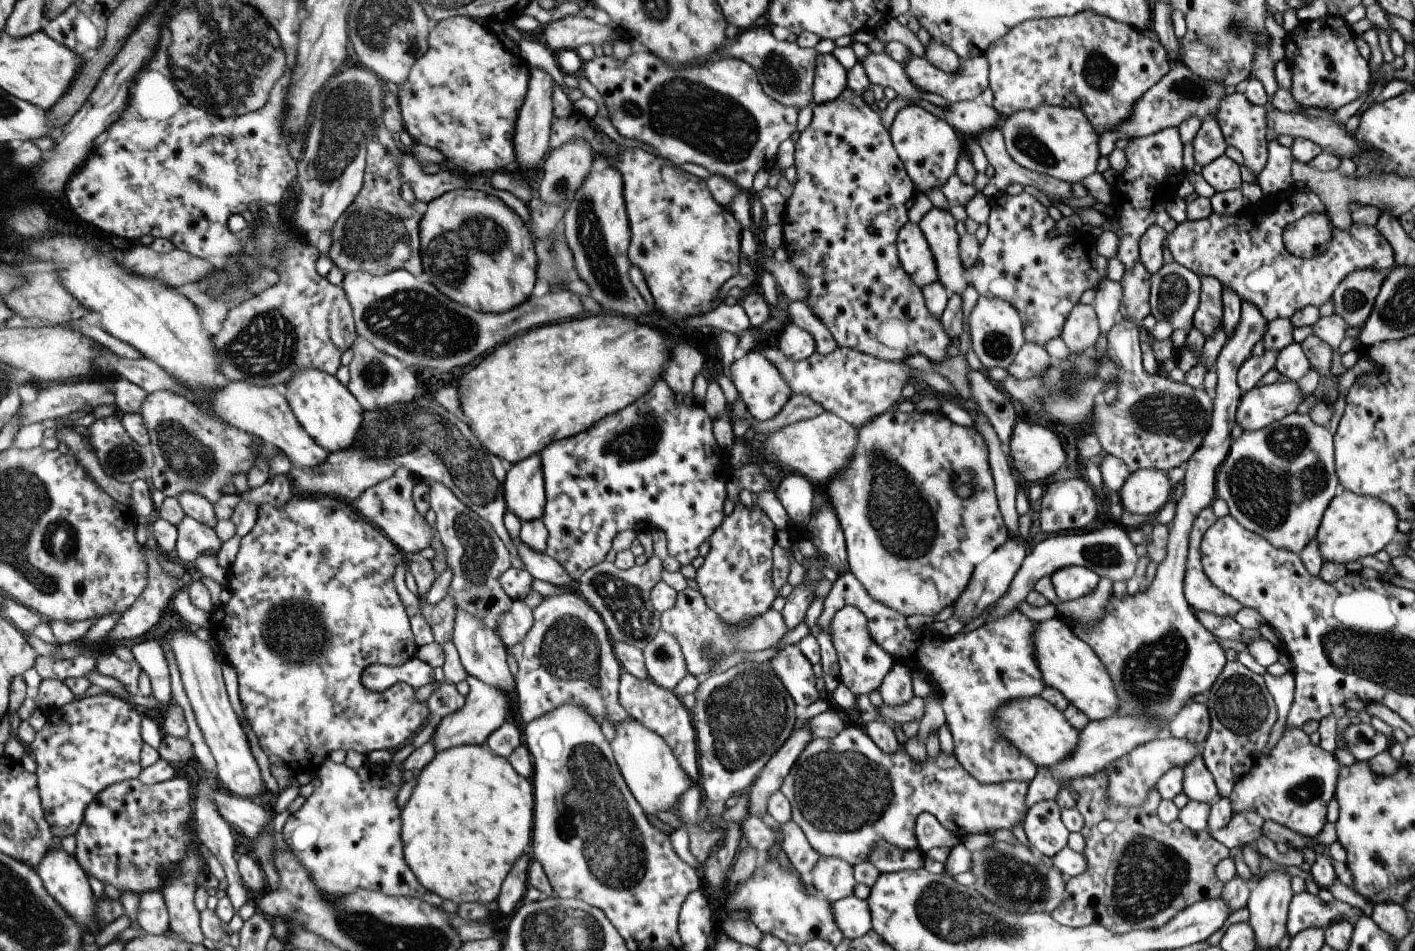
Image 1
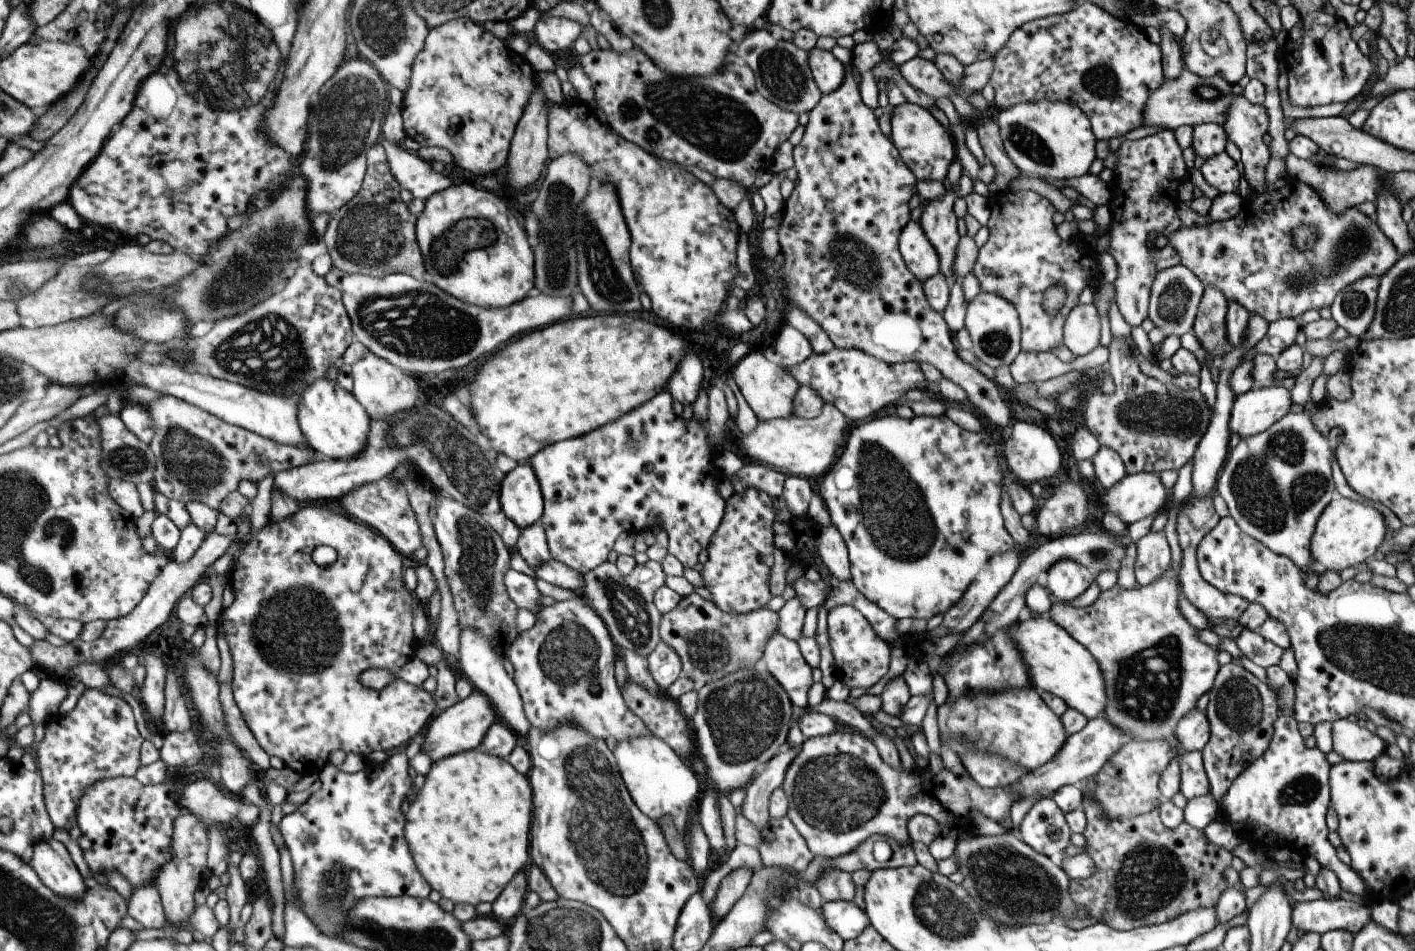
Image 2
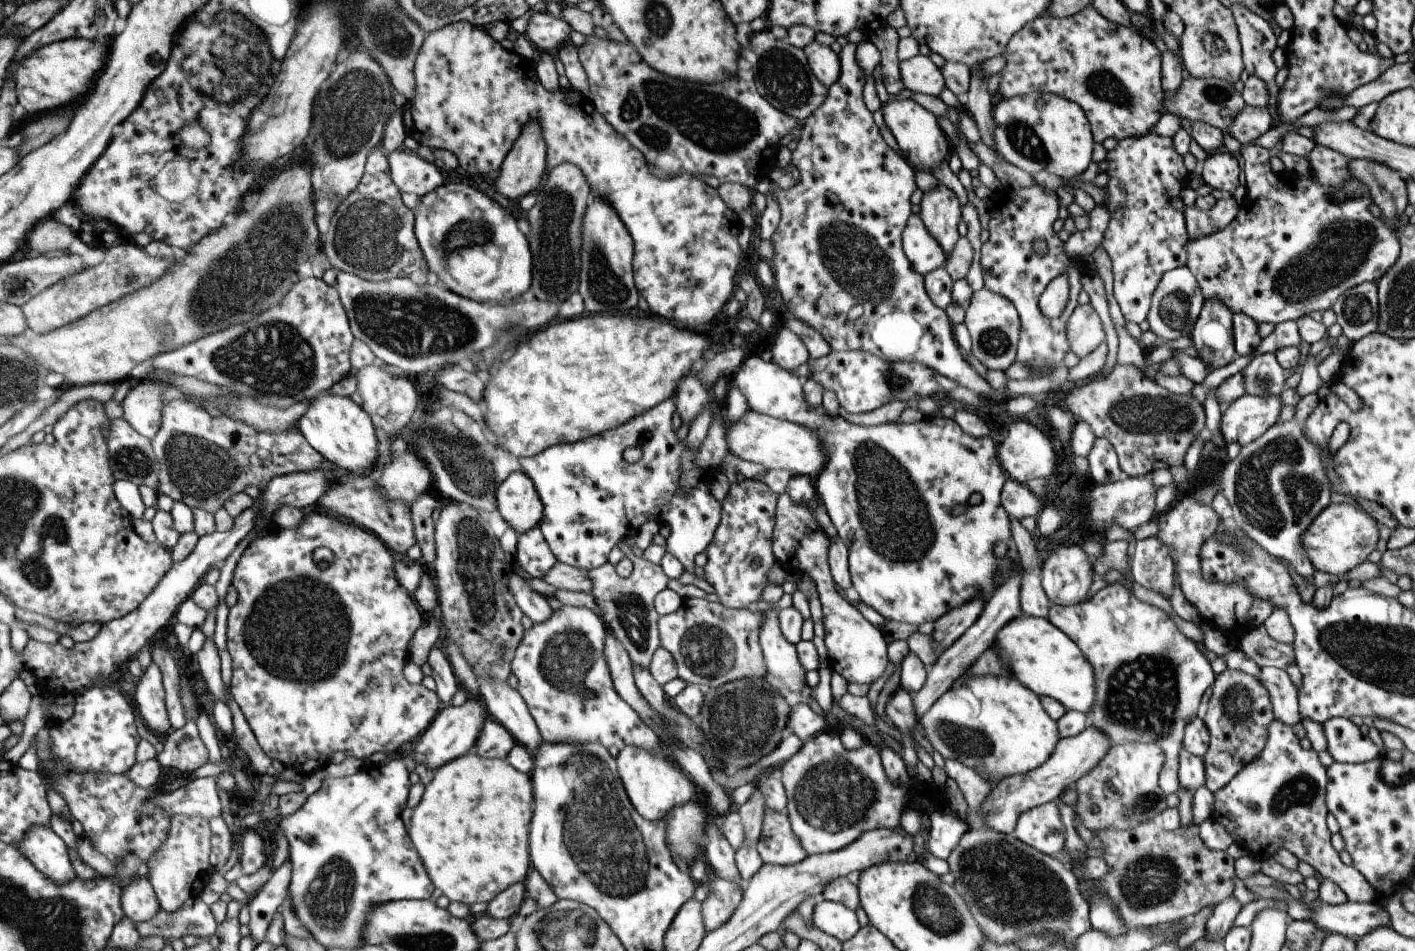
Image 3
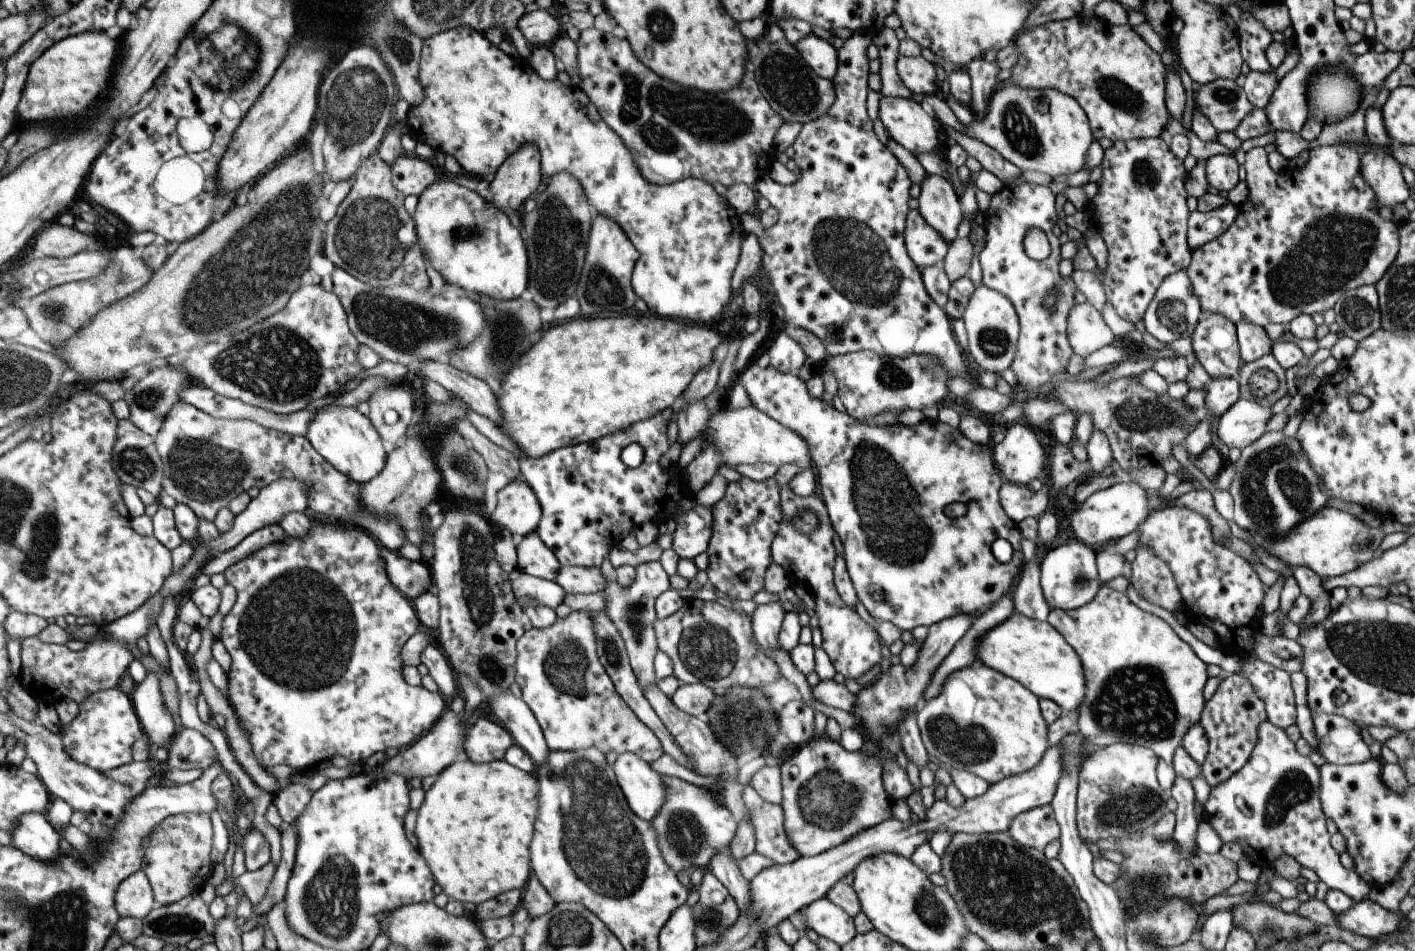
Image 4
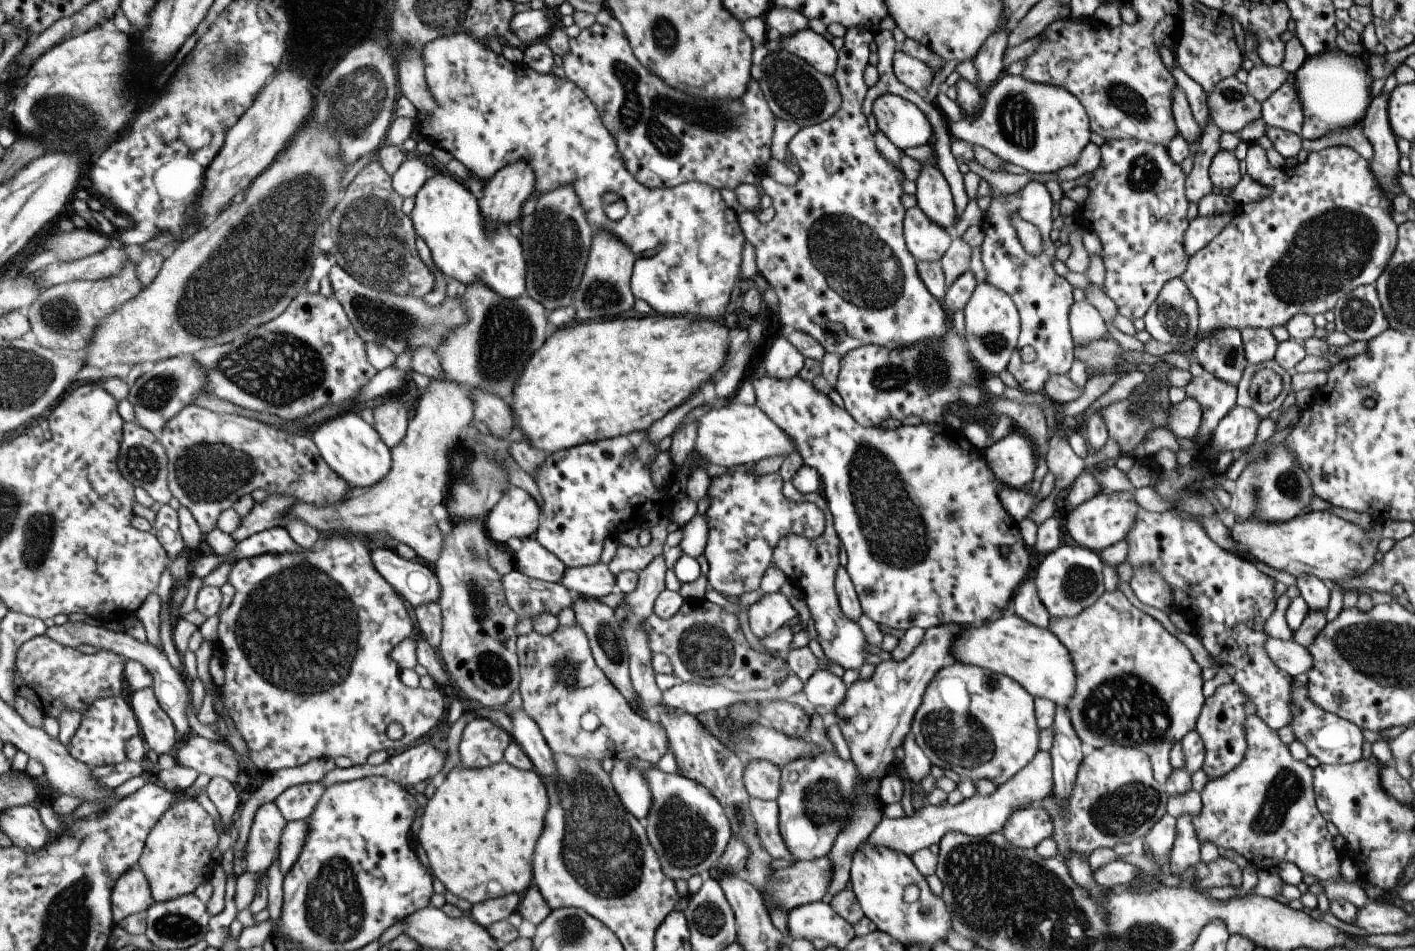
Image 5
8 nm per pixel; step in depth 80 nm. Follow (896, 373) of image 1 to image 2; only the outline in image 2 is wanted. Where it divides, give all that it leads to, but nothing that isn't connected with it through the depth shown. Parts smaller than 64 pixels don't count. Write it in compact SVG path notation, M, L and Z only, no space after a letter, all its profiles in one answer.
M838 349L813 354L801 364L785 369L799 386L809 387L823 403L833 403L851 424L868 420L875 412L904 396L907 390L921 389L925 377L918 362L886 363L857 349Z

